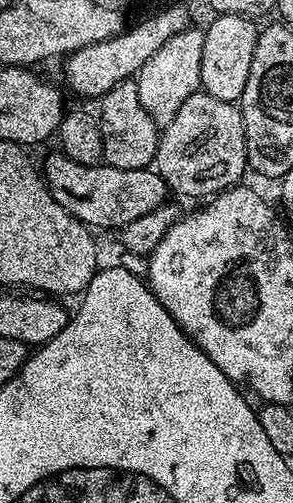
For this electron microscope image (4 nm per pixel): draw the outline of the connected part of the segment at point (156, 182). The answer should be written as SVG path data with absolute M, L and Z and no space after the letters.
M55 152L47 167L42 167L41 173L53 200L57 200L65 212L88 228L100 226L103 230L118 231L132 220L161 208L169 197L167 181L154 168L122 170L106 164L86 166L77 164L77 160L69 160L61 152Z

